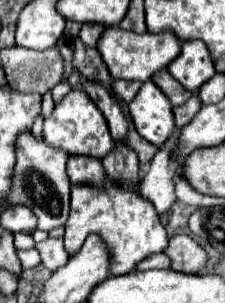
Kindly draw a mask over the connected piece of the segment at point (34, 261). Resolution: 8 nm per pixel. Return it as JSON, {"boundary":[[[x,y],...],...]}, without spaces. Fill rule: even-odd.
{"boundary":[[[28,249],[28,251],[18,251],[18,257],[22,261],[24,269],[32,269],[36,265],[40,265],[40,255],[36,249]]]}

